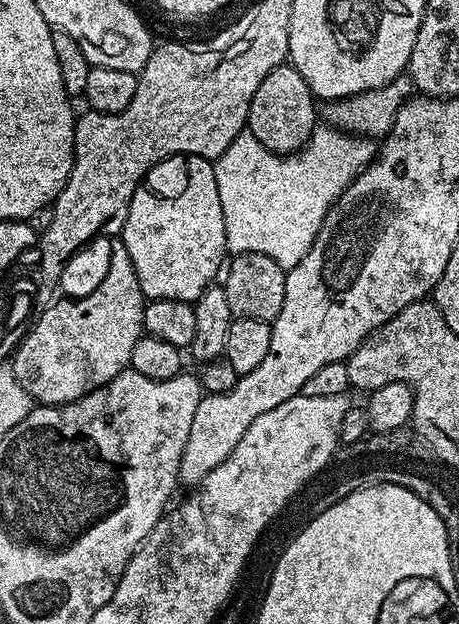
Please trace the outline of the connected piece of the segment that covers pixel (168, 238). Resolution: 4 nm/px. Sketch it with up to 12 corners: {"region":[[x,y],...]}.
{"region":[[213,162],[138,186],[120,238],[147,300],[194,303],[227,262]]}

